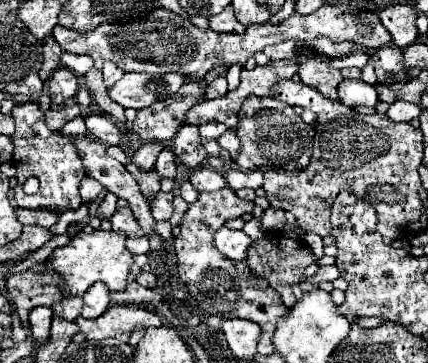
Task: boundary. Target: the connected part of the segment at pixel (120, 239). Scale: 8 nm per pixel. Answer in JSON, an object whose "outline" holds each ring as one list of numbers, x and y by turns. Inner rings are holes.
{"outline":[[94,230,92,234,78,232,64,248,56,248,52,258,48,258,46,266,52,266,58,274,64,276,64,288,68,296,82,296,94,282,102,280,110,290,126,290,126,278,130,266,134,264,134,256,126,248,126,236,120,232,104,232]]}

